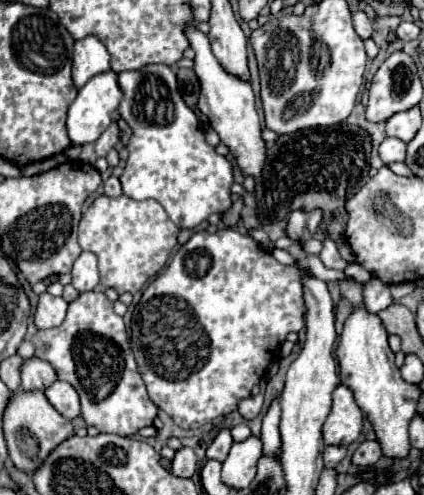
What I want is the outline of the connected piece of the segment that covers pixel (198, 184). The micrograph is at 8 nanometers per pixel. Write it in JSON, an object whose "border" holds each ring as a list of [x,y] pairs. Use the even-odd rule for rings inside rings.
{"border":[[[167,65],[125,71],[119,73],[119,85],[123,87],[119,115],[133,131],[127,145],[129,159],[119,177],[123,195],[135,201],[159,201],[179,229],[193,229],[211,213],[227,211],[231,207],[233,167],[205,141],[197,115],[179,95],[175,71]]]}

